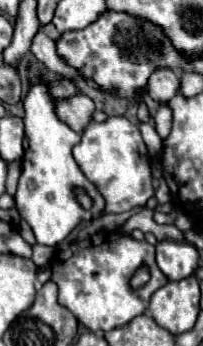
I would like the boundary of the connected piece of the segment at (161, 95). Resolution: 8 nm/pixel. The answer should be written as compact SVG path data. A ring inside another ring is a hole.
M157 68L147 82L147 94L157 102L169 102L179 92L179 76L171 68Z

